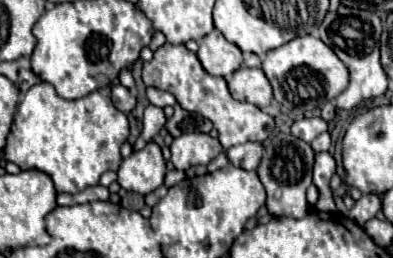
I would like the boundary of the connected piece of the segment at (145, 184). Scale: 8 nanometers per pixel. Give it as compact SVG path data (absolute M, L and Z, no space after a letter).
M148 142L142 150L132 152L122 160L118 170L118 184L124 190L136 194L150 194L164 184L166 162L162 158L160 146L156 142Z

